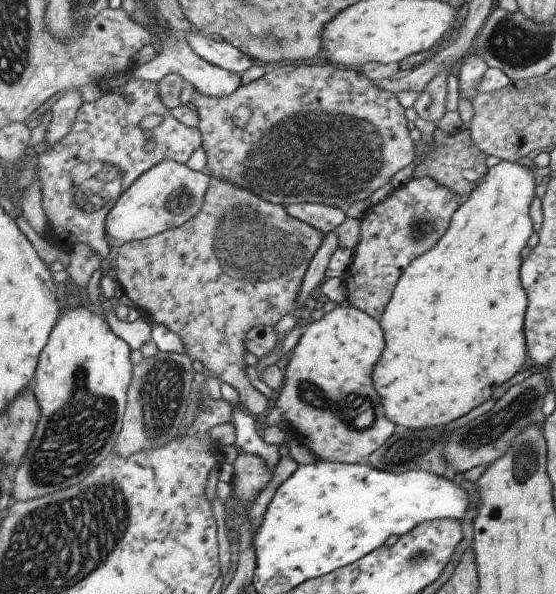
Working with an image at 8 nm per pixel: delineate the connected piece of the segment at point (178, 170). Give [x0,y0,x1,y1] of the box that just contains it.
[107,160,213,243]

